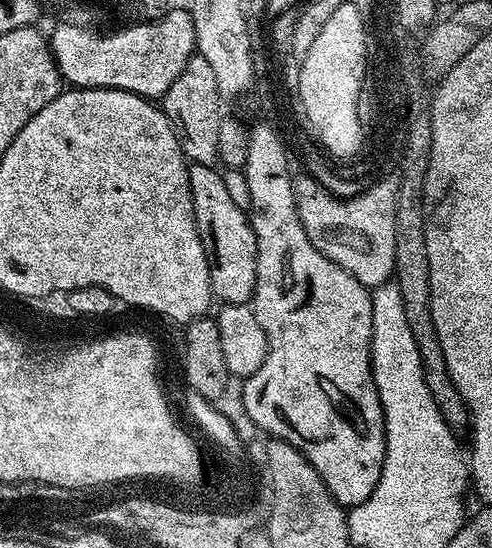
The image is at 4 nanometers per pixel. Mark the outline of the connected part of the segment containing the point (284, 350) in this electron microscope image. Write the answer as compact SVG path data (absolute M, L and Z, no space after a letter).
M257 124L253 143L248 147L248 161L244 170L248 177L248 190L252 196L252 205L248 214L252 229L256 233L256 289L254 290L252 306L256 313L256 321L260 321L260 329L264 329L264 333L268 337L268 353L264 357L264 365L260 365L260 369L256 369L256 373L252 373L244 380L245 408L248 409L248 414L252 417L252 421L255 422L259 432L265 433L267 431L267 436L283 439L285 443L298 450L310 462L312 469L316 469L316 473L320 473L324 485L332 493L334 500L341 503L343 508L349 509L368 501L368 497L372 497L372 489L376 489L376 481L380 481L380 473L384 465L384 453L386 452L384 417L382 416L380 397L374 384L372 365L370 364L370 342L372 341L371 292L363 283L356 281L356 277L352 277L352 273L340 269L340 265L336 265L336 261L328 261L328 257L324 257L324 253L320 253L320 249L316 249L316 245L312 245L308 233L304 233L301 225L295 223L293 199L290 199L289 179L286 179L285 158L282 156L282 149L278 145L278 141L270 135L269 131L266 131L264 125Z

